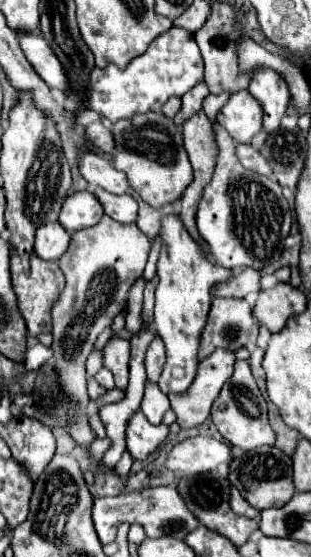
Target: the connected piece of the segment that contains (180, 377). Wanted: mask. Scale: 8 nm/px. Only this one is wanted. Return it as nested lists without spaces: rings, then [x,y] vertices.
[[[175,215],[163,219],[161,237],[163,247],[157,261],[159,285],[155,291],[155,329],[165,341],[167,363],[157,383],[161,391],[169,395],[185,393],[185,389],[189,389],[189,385],[193,383],[199,365],[199,341],[207,325],[207,315],[211,307],[211,287],[217,281],[228,280],[234,271],[213,265]]]

